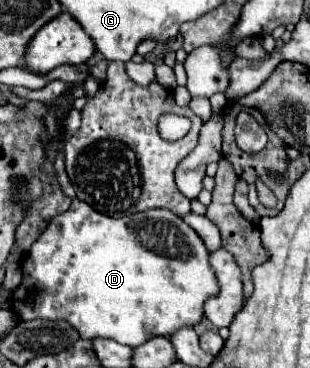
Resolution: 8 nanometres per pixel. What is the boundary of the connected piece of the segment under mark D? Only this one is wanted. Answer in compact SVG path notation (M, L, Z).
M72 200L70 210L58 214L34 242L32 250L22 260L22 272L24 282L20 290L28 300L18 298L16 310L20 310L24 320L64 318L80 332L80 338L110 338L132 348L148 338L168 338L184 326L198 326L204 318L202 304L206 298L218 294L218 280L210 266L210 252L202 238L170 210L146 210L110 218L92 210L86 202Z

